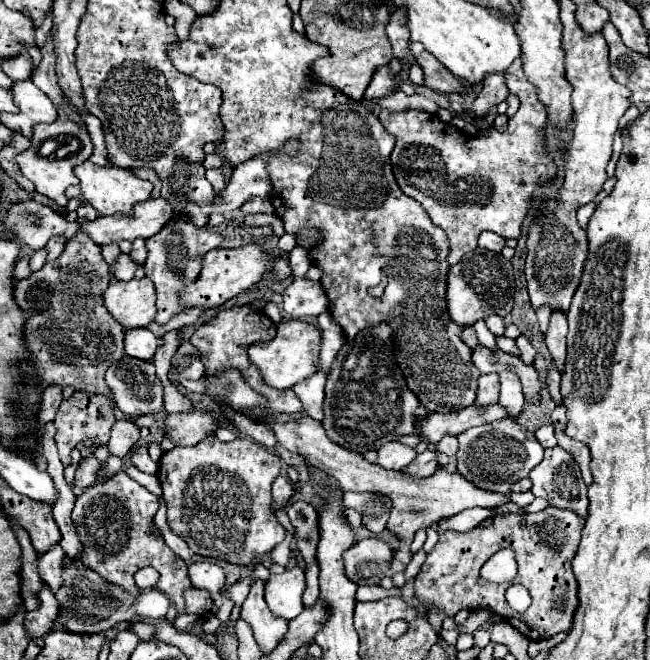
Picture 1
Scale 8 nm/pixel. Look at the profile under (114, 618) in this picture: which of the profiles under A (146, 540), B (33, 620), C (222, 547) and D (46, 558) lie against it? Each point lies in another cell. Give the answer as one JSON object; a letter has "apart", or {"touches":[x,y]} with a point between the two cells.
{"A":{"touches":[108,580]},"B":{"touches":[57,611]},"C":"apart","D":{"touches":[60,574]}}

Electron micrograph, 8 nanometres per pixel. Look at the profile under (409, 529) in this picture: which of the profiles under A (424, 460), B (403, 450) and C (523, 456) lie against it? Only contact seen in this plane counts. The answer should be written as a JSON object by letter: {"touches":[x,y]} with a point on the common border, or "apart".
{"A":{"touches":[418,475]},"B":{"touches":[389,467]},"C":{"touches":[479,487]}}

